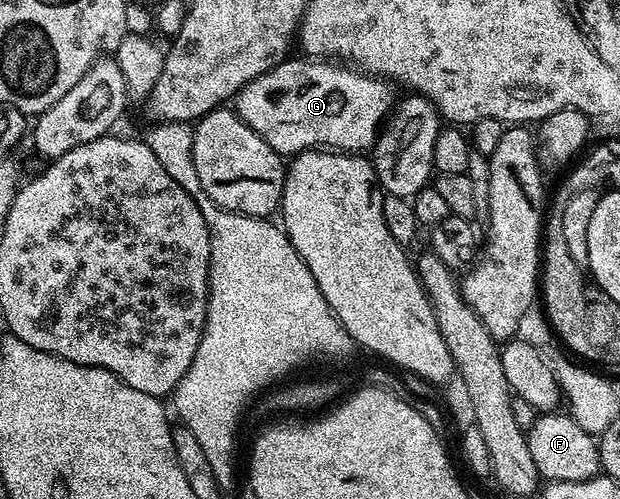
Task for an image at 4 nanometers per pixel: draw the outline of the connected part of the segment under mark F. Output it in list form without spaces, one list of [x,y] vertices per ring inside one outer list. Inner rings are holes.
[[[567,413],[538,414],[537,420],[527,428],[525,440],[527,441],[527,449],[531,451],[531,461],[535,461],[535,469],[542,480],[550,483],[555,481],[587,481],[593,479],[601,471],[601,454],[597,448],[598,440]]]

